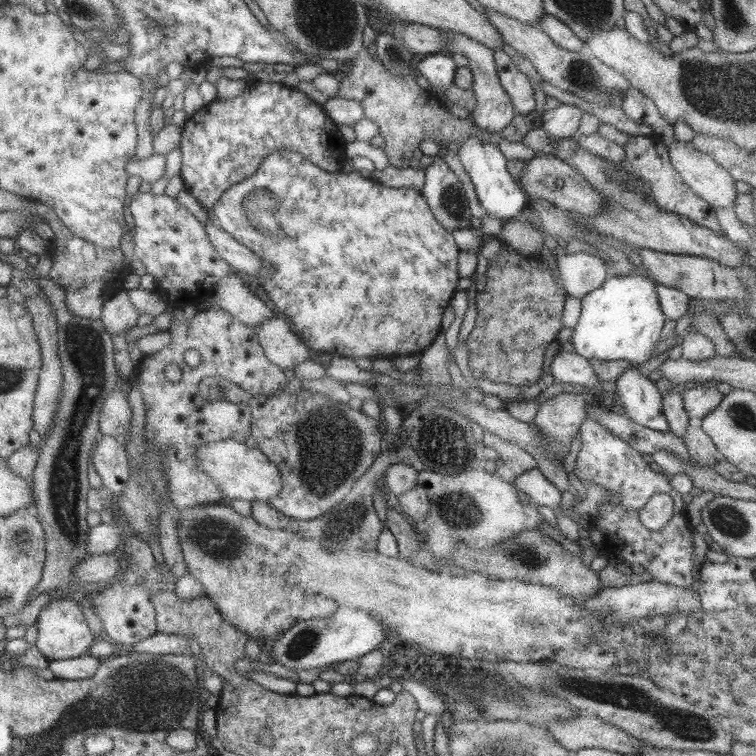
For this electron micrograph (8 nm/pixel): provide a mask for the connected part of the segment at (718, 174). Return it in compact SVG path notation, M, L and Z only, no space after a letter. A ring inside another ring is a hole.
M673 140L665 142L667 145L667 157L673 169L679 173L683 183L710 207L715 208L733 208L737 193L734 188L734 178L727 171L719 166L708 154L699 152L691 144L684 141Z

